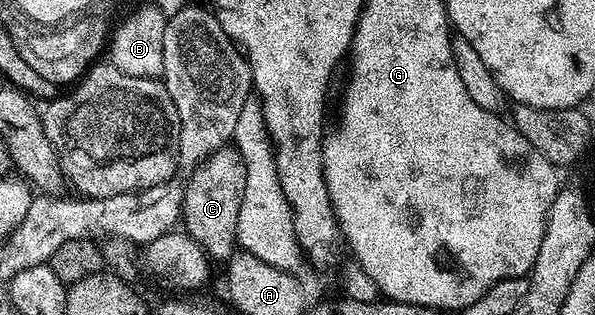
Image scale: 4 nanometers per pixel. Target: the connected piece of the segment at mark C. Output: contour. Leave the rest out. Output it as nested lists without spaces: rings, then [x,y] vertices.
[[[227,144],[209,153],[195,169],[188,187],[185,185],[182,190],[183,229],[211,257],[228,258],[234,251],[238,208],[242,208],[242,196],[246,192],[244,157]]]

